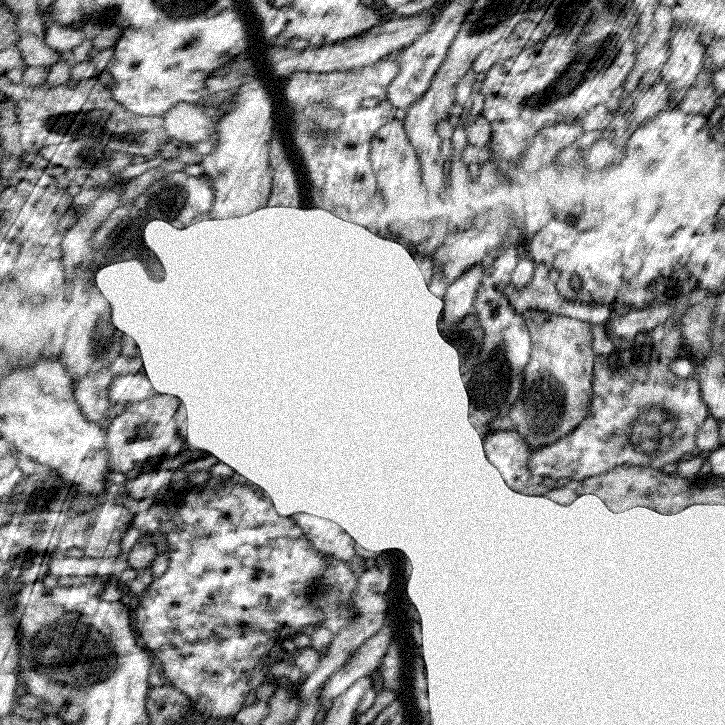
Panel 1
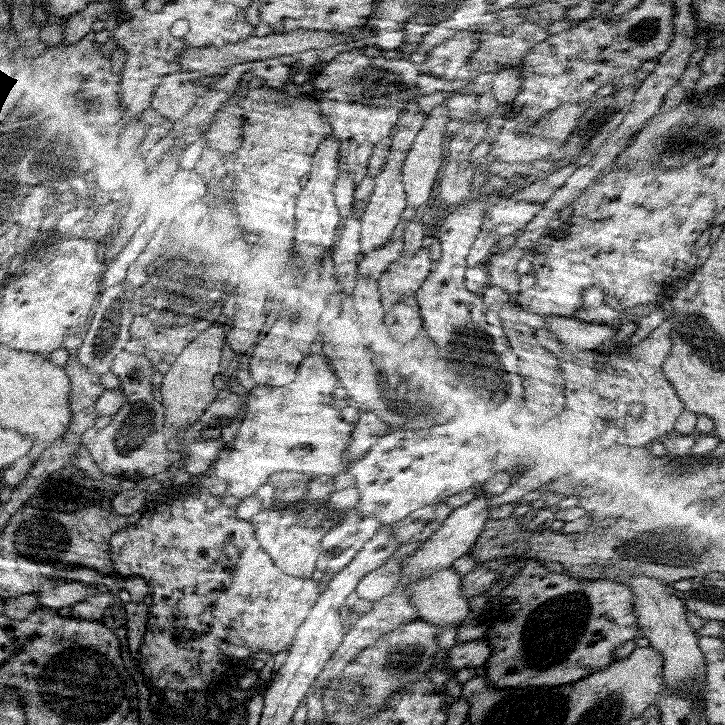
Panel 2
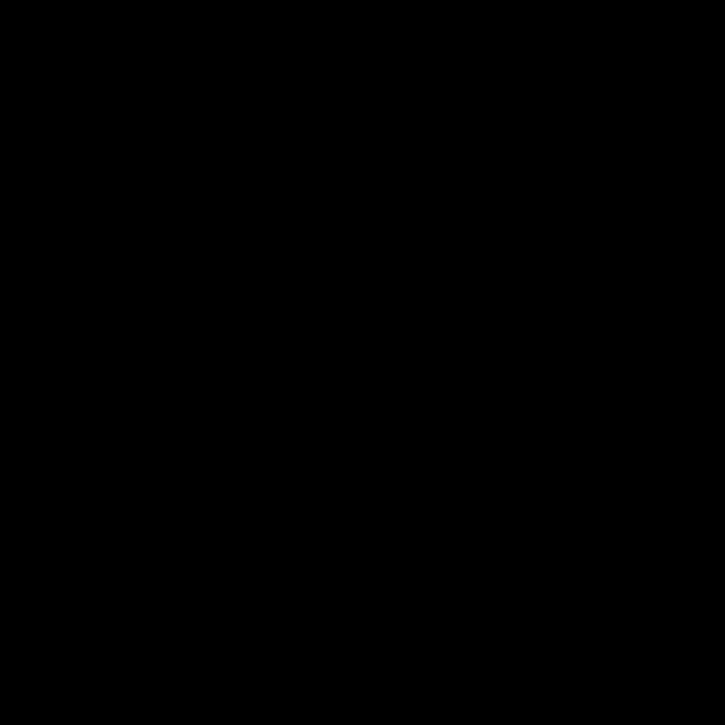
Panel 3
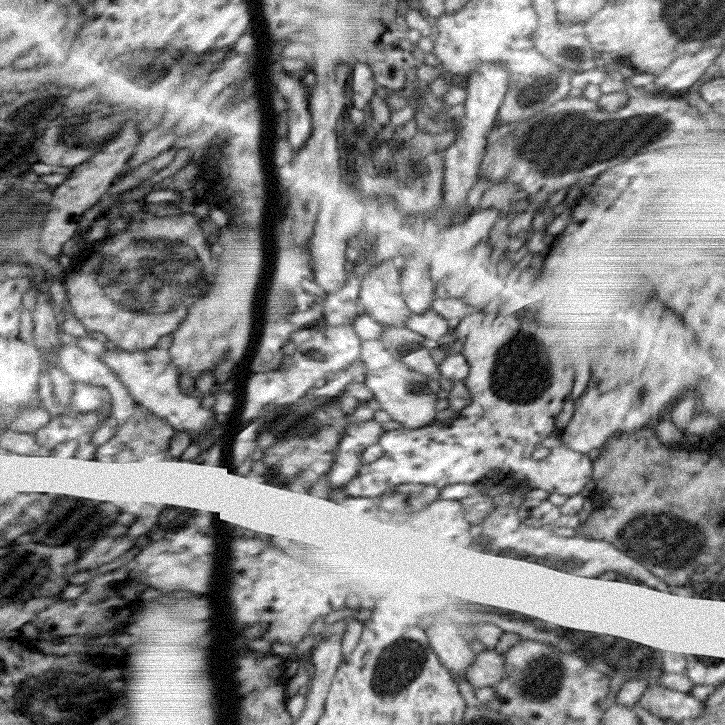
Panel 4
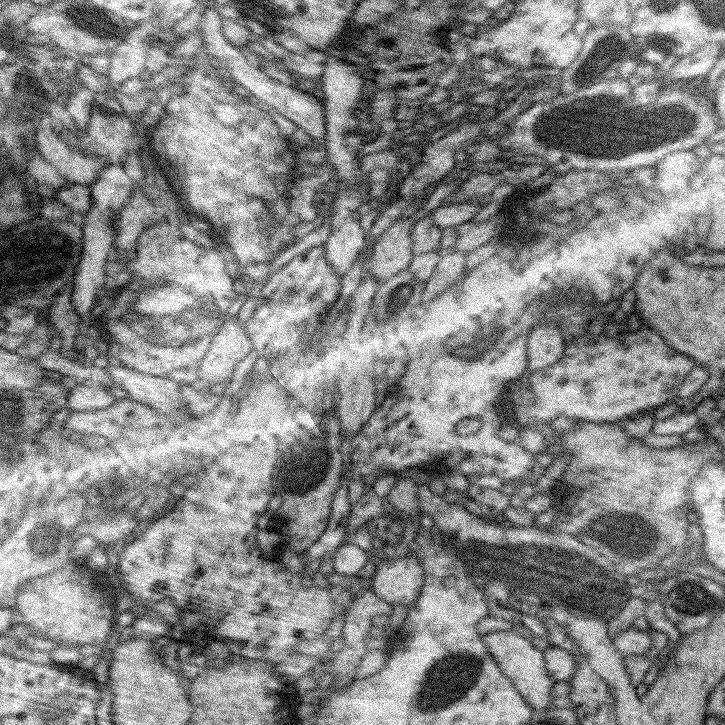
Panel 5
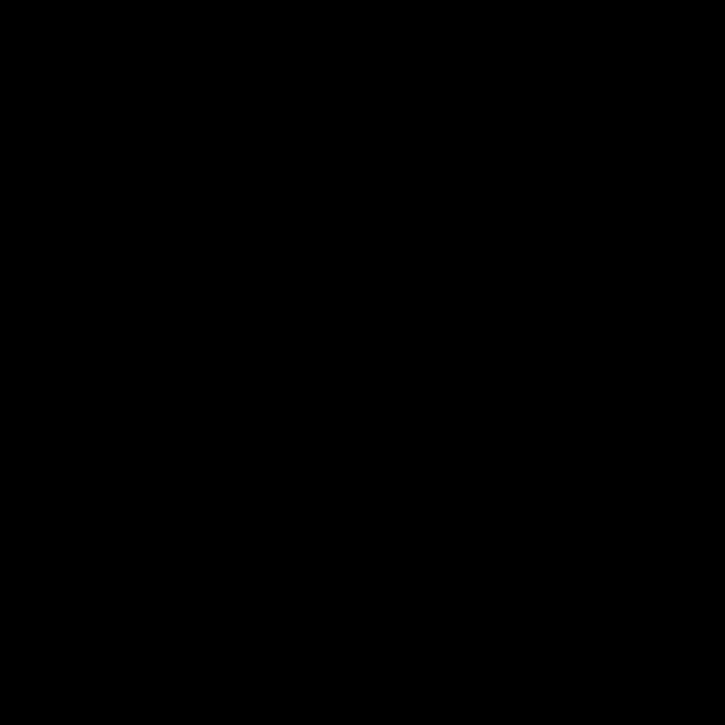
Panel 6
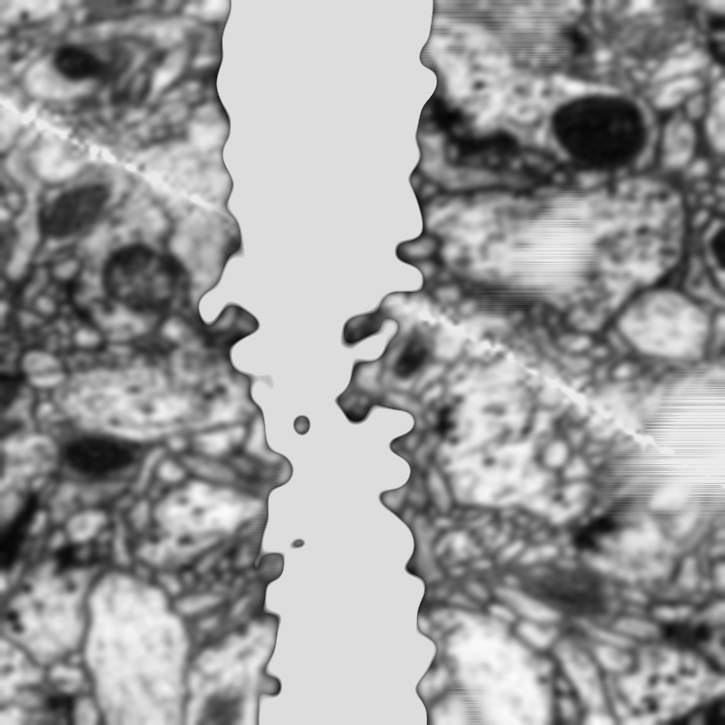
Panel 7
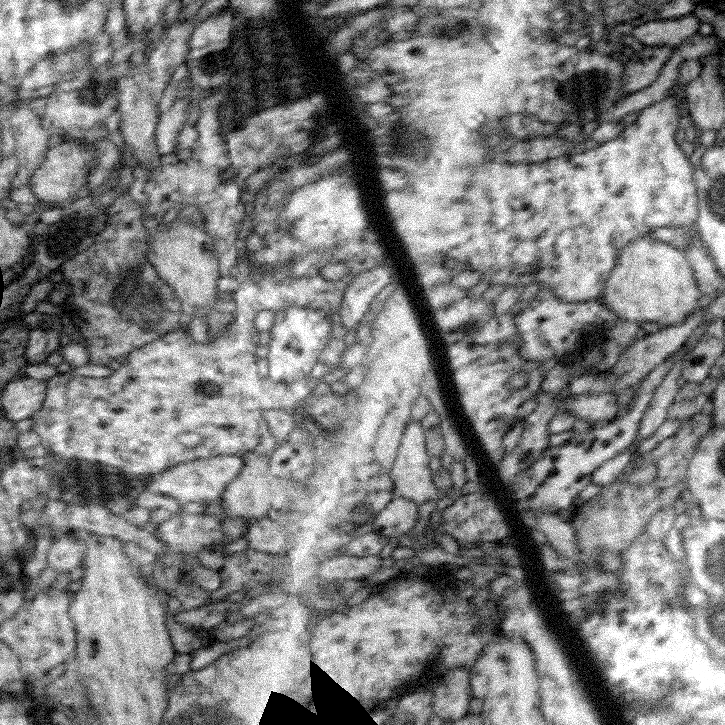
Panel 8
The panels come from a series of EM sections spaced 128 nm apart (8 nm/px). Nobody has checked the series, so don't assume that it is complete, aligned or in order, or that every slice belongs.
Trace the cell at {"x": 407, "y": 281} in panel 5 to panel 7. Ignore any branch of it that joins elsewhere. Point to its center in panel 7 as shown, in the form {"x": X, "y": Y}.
{"x": 401, "y": 368}

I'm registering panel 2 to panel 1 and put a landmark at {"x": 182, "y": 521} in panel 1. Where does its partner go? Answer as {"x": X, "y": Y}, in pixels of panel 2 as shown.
{"x": 165, "y": 538}

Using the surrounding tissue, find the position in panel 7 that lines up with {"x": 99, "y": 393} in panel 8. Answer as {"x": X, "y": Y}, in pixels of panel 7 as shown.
{"x": 107, "y": 368}

